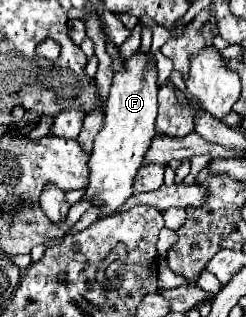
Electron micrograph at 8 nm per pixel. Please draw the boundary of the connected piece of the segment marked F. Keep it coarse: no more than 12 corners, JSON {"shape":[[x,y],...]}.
{"shape":[[157,65],[113,75],[85,189],[101,217],[133,195],[155,135]]}

